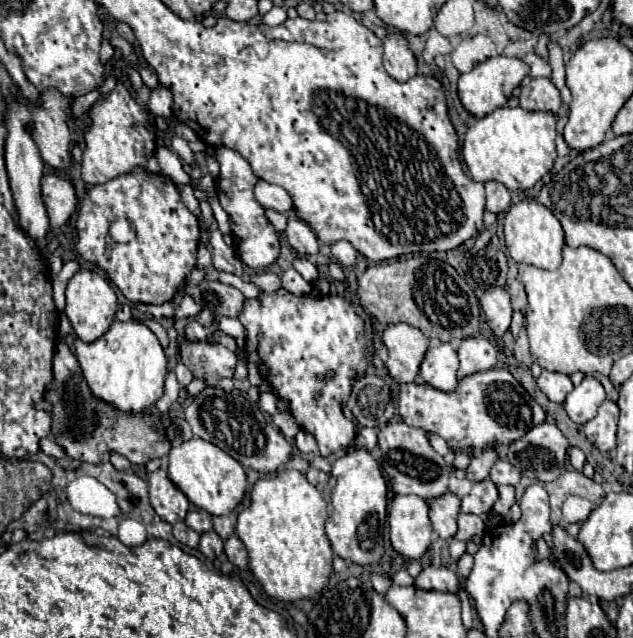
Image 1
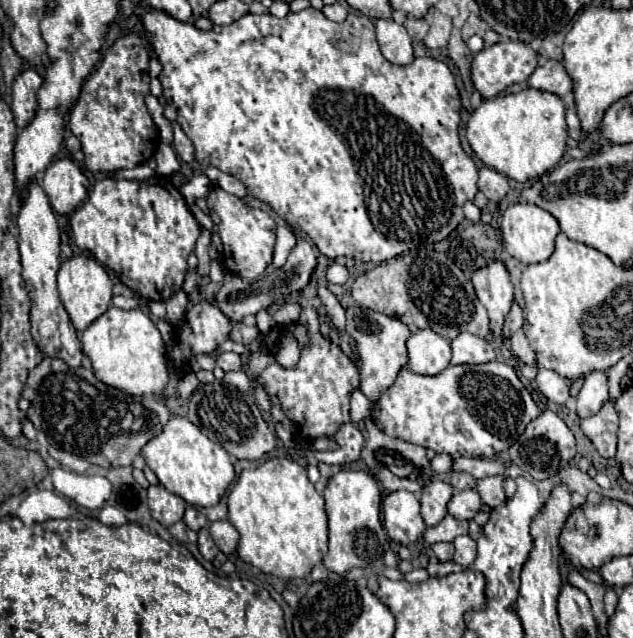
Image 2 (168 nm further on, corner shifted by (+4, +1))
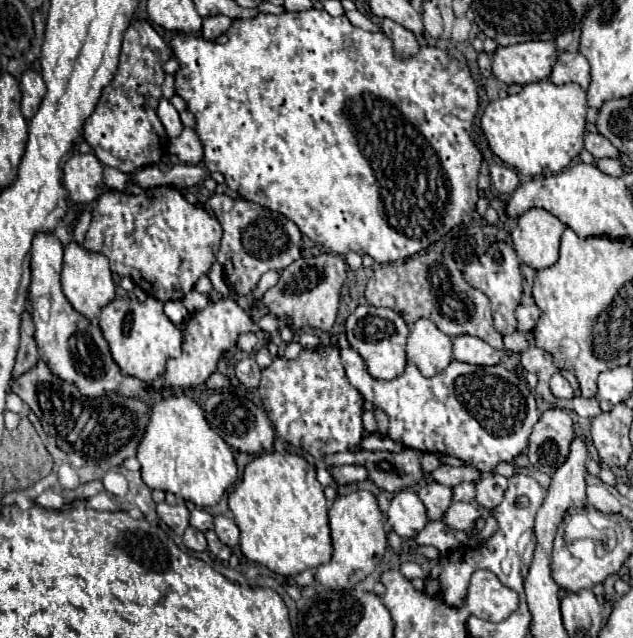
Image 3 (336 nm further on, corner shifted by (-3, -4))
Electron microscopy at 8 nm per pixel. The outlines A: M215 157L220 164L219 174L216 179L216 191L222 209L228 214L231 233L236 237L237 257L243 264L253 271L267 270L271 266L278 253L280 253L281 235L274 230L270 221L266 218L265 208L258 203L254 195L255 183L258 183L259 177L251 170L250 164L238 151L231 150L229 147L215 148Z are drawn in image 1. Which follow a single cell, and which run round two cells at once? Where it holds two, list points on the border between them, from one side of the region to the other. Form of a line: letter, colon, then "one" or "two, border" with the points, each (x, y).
A: one

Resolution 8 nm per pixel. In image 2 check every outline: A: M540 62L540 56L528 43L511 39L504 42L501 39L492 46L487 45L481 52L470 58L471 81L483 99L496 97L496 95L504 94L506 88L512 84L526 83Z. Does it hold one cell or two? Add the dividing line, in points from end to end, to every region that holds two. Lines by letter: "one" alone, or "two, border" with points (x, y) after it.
A: one

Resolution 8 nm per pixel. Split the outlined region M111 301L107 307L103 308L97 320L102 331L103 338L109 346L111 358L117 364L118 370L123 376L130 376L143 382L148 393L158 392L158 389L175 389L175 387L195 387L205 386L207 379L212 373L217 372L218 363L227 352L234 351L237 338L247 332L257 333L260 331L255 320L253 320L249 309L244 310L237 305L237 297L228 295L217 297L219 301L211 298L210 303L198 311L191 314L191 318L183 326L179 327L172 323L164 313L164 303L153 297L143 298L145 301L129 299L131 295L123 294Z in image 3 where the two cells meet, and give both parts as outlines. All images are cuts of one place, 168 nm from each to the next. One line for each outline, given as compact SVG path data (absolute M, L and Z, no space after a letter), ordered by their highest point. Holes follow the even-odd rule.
M123 294L111 301L107 307L103 308L97 320L102 331L103 338L109 346L111 358L117 364L118 370L123 376L130 376L143 382L144 388L148 393L153 393L154 382L165 374L166 364L169 359L177 358L182 352L182 330L181 327L175 325L168 319L164 313L164 303L154 299L153 297L143 298L145 301L137 301L137 299L129 299L131 295Z
M228 295L217 297L219 301L211 298L210 303L198 311L191 314L187 323L181 326L182 330L182 352L177 358L169 359L166 364L165 374L154 382L154 391L158 389L175 389L175 387L195 387L205 386L207 379L212 373L217 372L218 363L227 352L234 351L237 338L247 332L257 333L260 331L255 320L253 320L249 309L244 310L237 305L237 297Z

